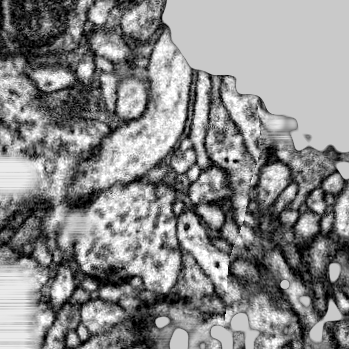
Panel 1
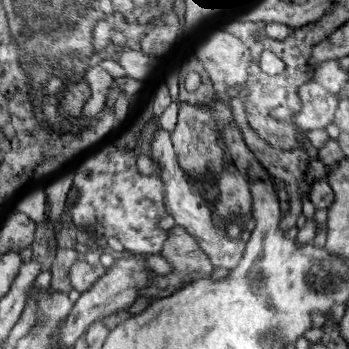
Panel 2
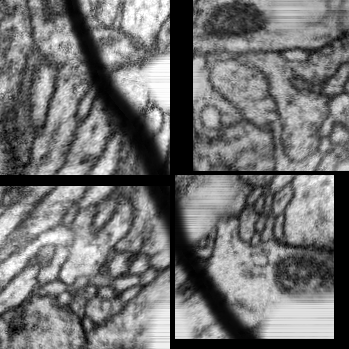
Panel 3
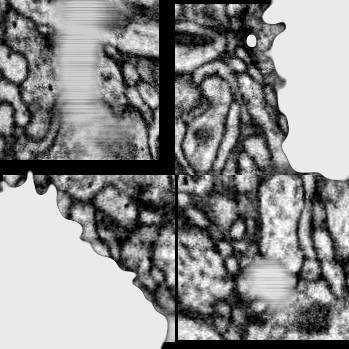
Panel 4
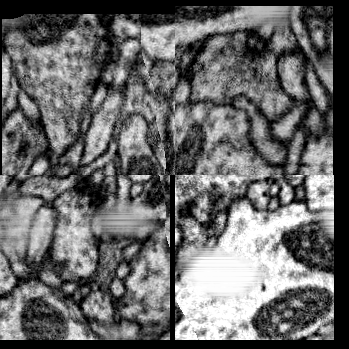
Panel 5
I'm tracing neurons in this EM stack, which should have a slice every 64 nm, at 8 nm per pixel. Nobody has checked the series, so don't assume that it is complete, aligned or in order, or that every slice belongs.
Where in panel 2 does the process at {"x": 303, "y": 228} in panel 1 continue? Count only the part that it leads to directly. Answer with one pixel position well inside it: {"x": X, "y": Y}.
{"x": 307, "y": 235}

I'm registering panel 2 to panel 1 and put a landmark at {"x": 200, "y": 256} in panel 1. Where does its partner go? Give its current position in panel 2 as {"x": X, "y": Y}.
{"x": 196, "y": 233}

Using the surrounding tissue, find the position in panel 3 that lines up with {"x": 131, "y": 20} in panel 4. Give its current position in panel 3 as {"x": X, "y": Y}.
{"x": 152, "y": 40}

